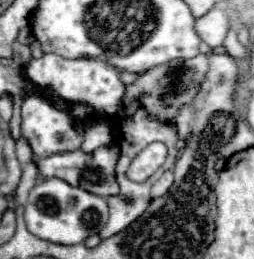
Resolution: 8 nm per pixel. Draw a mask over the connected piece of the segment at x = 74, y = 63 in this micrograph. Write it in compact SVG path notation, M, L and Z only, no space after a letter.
M42 55L40 59L32 59L26 69L28 81L36 87L52 91L56 97L66 101L86 103L96 109L96 113L104 113L108 117L116 115L124 95L124 83L118 75L120 73L102 59L64 59L60 55Z

